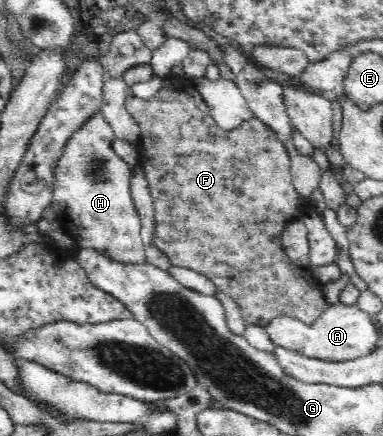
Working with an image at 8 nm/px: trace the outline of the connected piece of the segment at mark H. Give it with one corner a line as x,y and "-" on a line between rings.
98,111
92,118
86,119
69,135
56,166
52,168
53,196
52,208
57,214
65,230
71,234
78,248
95,248
110,258
120,262
145,262
145,244
141,237
141,220
136,213
130,186
132,169
123,158
113,149
116,139
112,127

